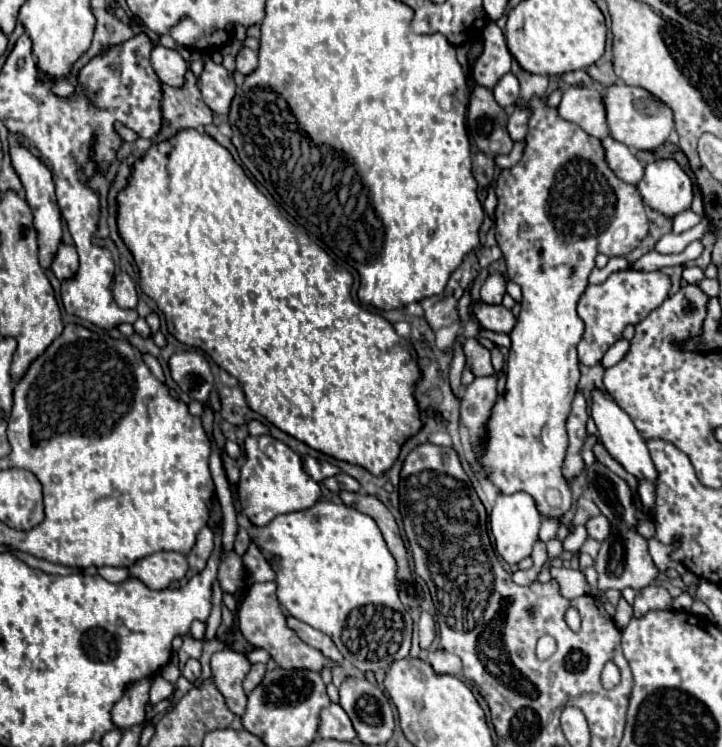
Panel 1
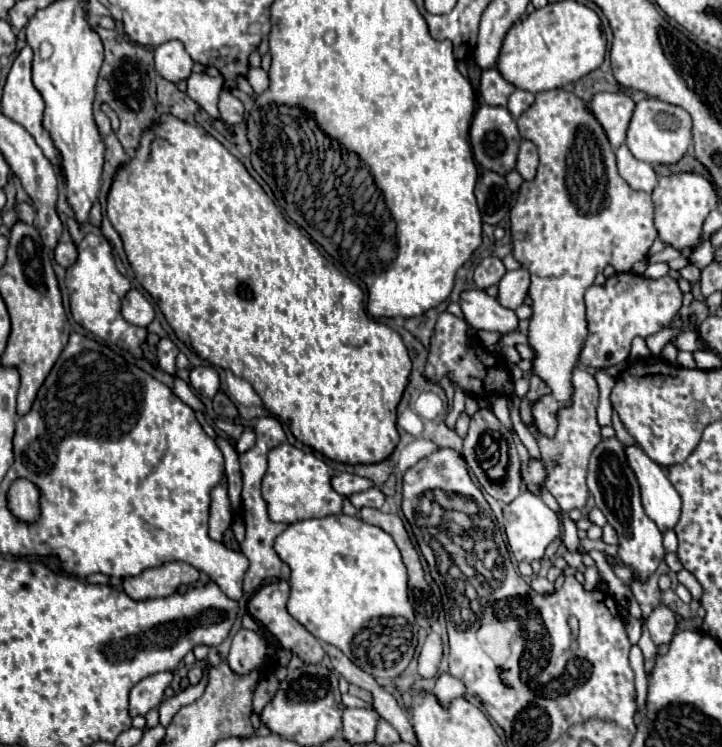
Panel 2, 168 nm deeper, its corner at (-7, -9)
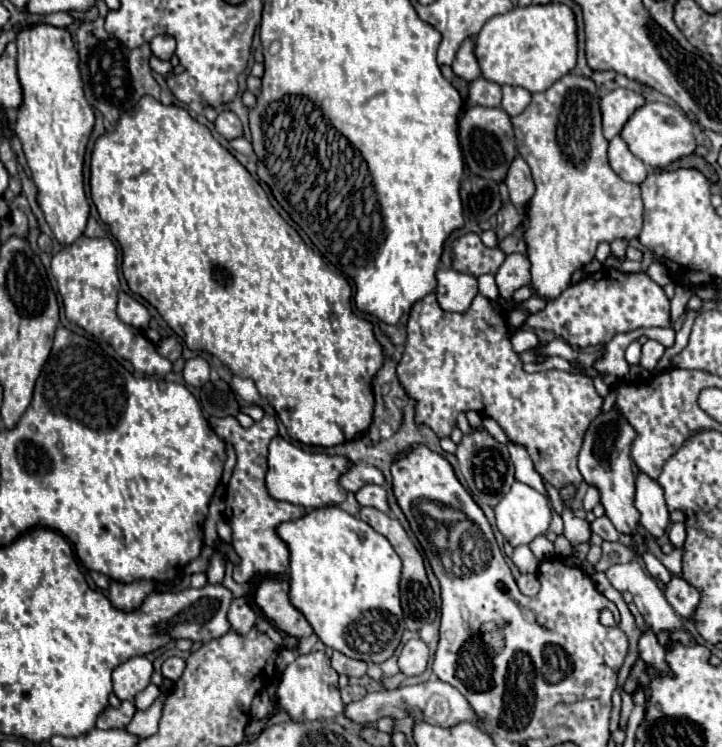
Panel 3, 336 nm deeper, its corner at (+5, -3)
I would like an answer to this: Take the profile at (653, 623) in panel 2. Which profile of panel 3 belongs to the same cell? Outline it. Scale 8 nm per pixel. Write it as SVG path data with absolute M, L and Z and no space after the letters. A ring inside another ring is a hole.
M650 627L642 633L642 637L638 641L638 647L640 647L640 657L644 659L644 663L654 665L660 673L666 673L668 671L668 669L664 669L664 651L658 645L658 639L652 633Z

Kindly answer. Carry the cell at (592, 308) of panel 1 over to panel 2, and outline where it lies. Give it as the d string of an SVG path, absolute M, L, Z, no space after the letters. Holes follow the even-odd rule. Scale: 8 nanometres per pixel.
M616 273L604 285L592 285L586 291L588 337L580 351L580 361L590 369L624 363L630 355L630 343L636 335L650 337L670 327L682 307L682 291L670 275L646 279L636 273Z

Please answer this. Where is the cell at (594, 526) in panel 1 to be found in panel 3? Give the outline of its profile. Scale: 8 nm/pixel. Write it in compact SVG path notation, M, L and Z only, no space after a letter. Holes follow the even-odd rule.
M606 515L600 517L600 519L596 519L590 527L592 527L592 531L594 531L596 535L600 535L600 537L606 539L606 541L618 541L618 539L620 539L618 531L614 529L614 525L610 523L610 519L608 519Z

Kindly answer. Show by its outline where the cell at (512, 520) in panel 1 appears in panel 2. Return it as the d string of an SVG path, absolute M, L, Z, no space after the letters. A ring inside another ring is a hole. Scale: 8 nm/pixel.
M522 491L520 497L516 497L512 503L504 507L504 531L508 537L510 551L514 553L516 561L532 563L534 559L542 559L546 547L562 533L560 531L560 519L558 515L532 491Z

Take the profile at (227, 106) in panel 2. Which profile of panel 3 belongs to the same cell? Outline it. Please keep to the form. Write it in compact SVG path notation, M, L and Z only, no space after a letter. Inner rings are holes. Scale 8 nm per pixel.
M232 111L218 113L218 117L216 117L216 131L222 137L226 137L226 139L240 137L242 135L242 125L240 125L240 119L236 117L236 113L232 113Z

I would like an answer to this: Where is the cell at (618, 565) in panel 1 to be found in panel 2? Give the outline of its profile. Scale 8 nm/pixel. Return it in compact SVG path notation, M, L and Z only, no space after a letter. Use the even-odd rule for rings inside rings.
M618 437L602 439L590 457L590 469L588 469L588 489L594 495L596 507L606 515L608 523L616 529L620 539L620 551L618 559L634 569L634 577L648 579L660 561L664 559L666 551L662 547L662 533L658 531L656 523L644 513L640 503L640 487L634 477L634 471L628 465L626 459L626 445Z

